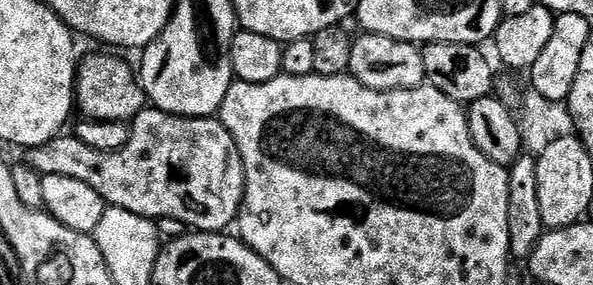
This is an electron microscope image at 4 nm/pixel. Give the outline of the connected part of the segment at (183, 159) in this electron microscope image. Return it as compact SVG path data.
M145 109L138 112L129 127L132 128L128 131L128 140L121 145L120 151L94 149L77 139L75 134L61 133L49 143L31 148L27 152L28 159L37 176L61 175L74 177L74 181L86 181L108 207L126 209L144 219L173 219L176 223L185 223L188 226L185 228L193 232L209 233L227 232L228 226L237 222L244 196L244 166L234 137L219 118L191 119L189 115Z

